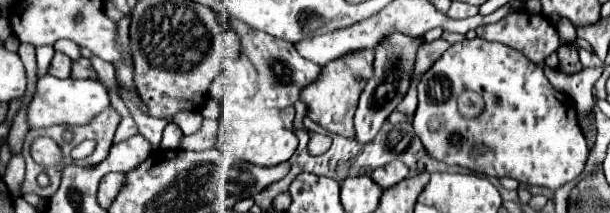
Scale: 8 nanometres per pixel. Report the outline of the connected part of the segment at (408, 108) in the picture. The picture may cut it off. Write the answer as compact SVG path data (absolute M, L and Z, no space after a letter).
M412 75L412 82L407 94L404 96L404 99L399 103L396 108L397 112L412 115L416 110L418 99L417 99L417 86L419 84L419 78Z

